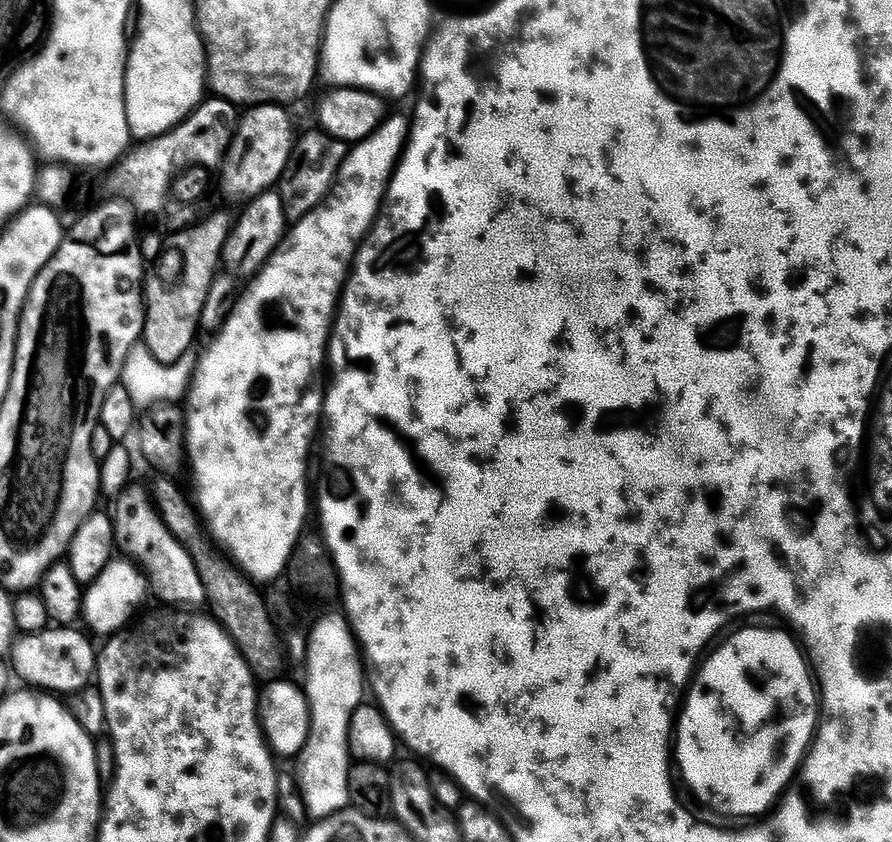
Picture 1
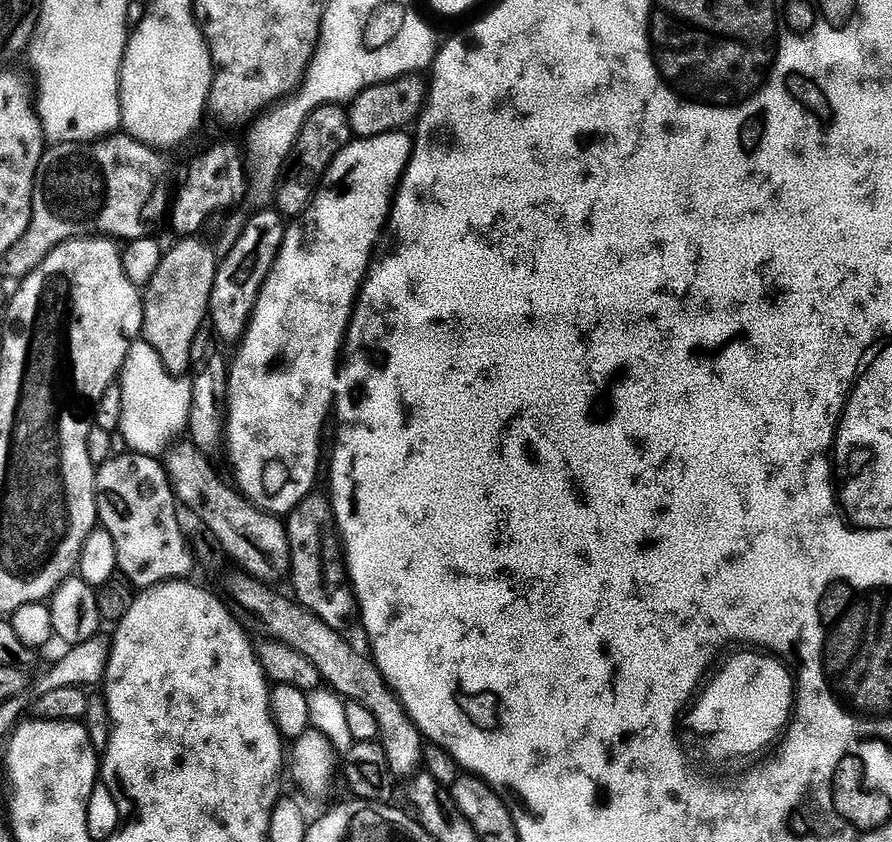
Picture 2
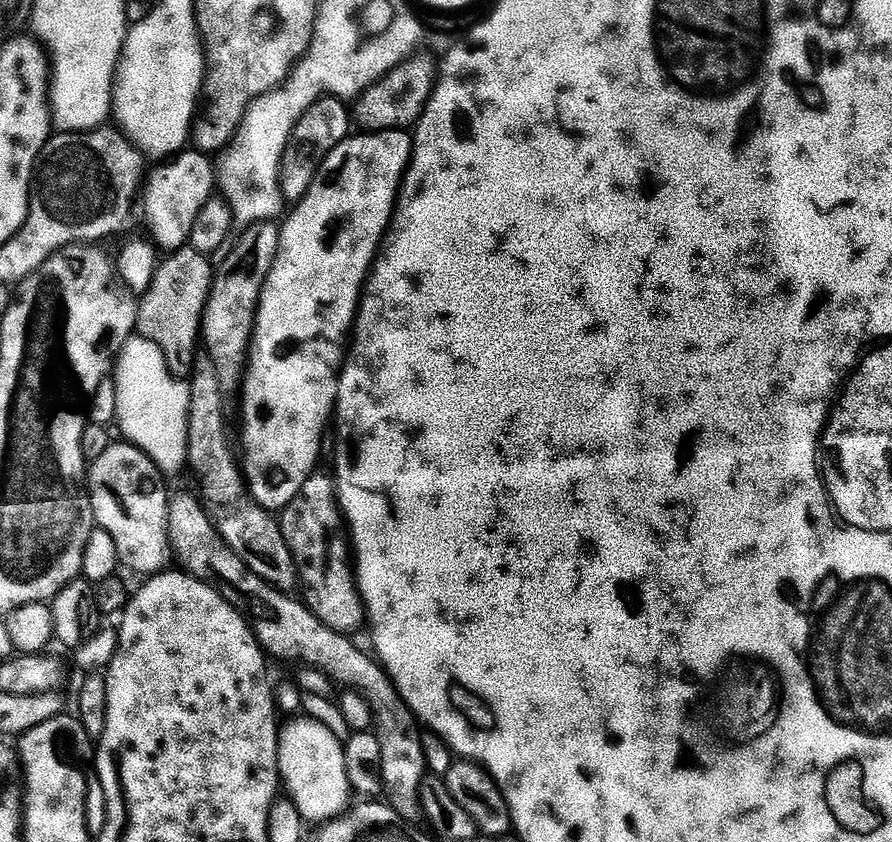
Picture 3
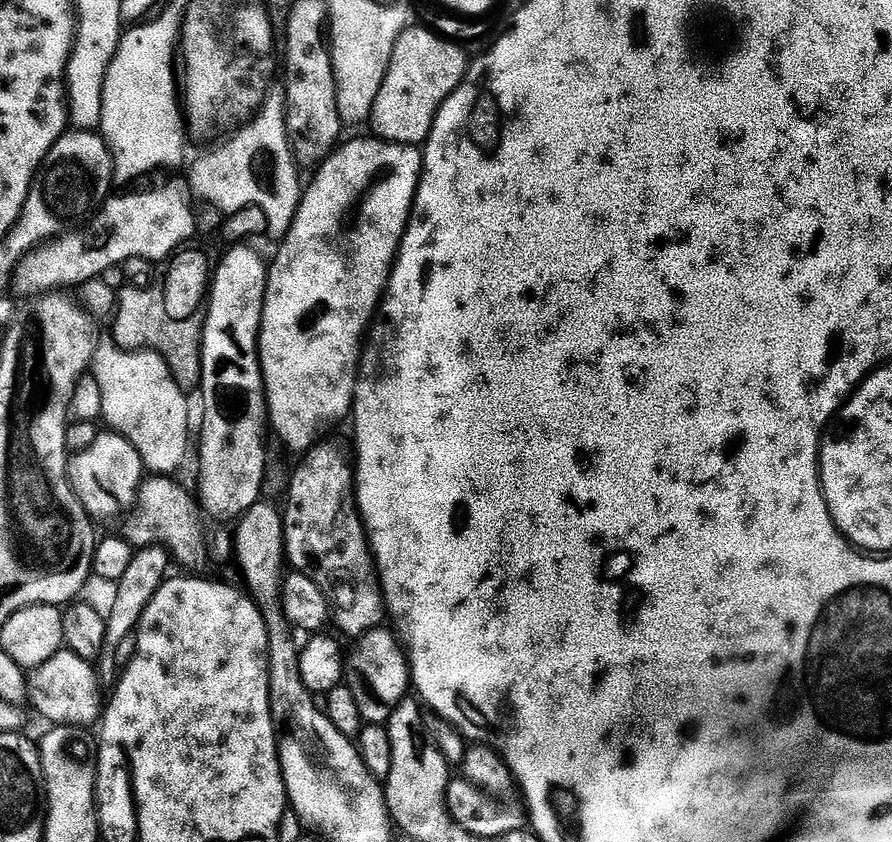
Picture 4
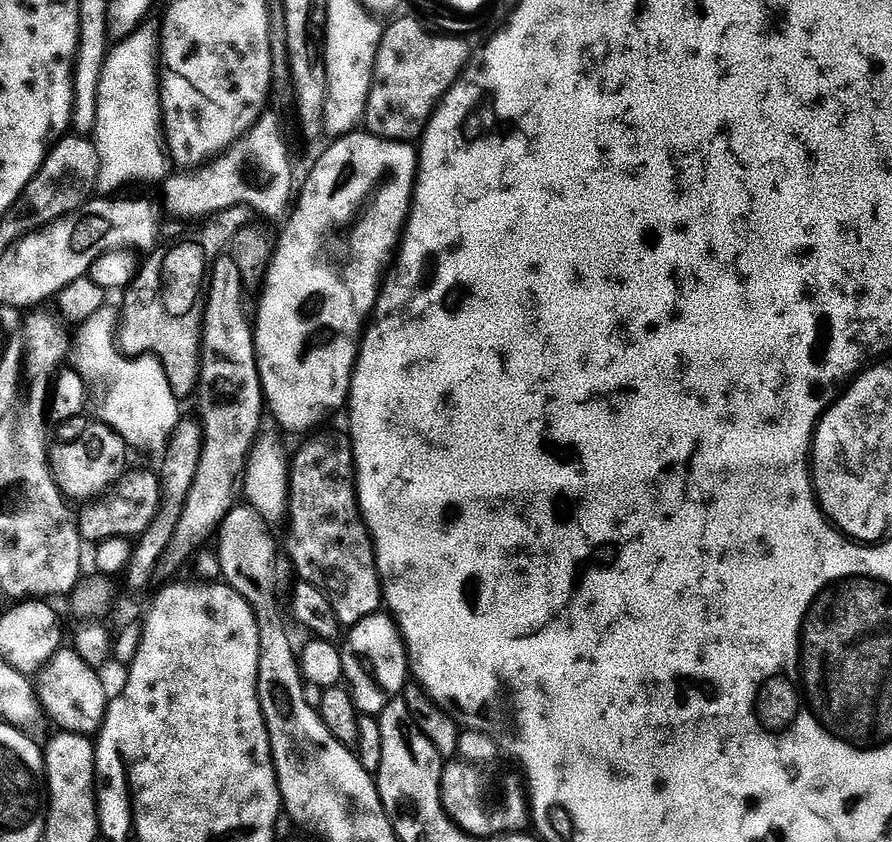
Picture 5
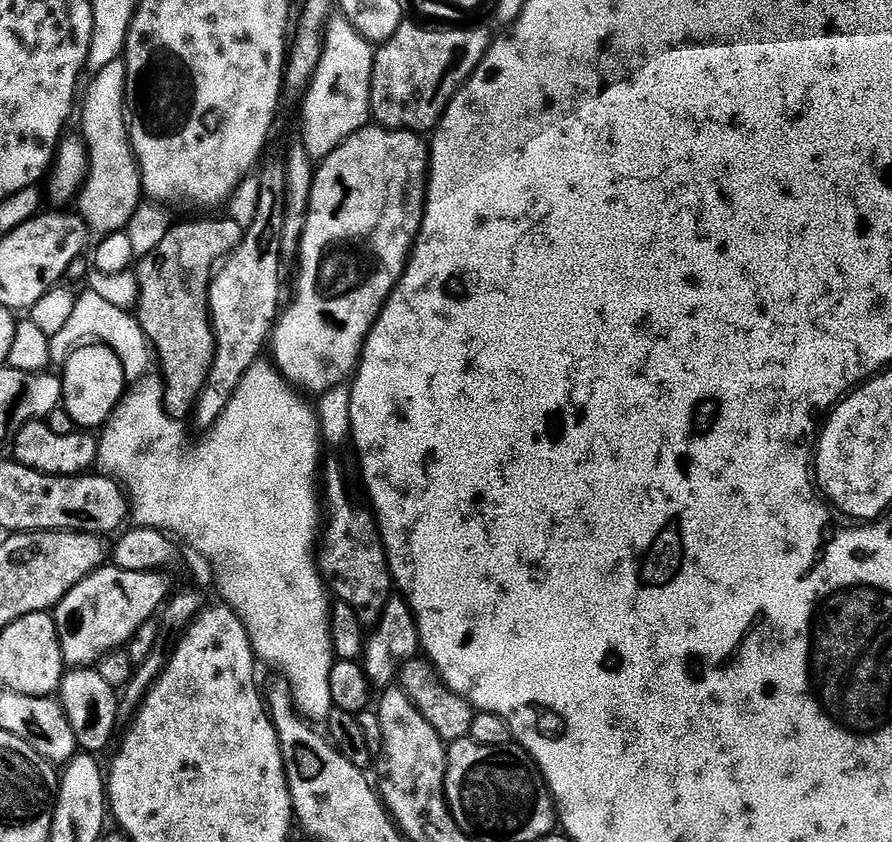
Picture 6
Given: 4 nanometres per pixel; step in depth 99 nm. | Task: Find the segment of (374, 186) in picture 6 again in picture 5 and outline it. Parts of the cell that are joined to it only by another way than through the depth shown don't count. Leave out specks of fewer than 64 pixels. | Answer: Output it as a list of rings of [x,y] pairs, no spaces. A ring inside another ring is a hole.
[[[357,130],[355,132],[348,133],[347,136],[342,136],[331,141],[332,145],[325,150],[320,156],[320,161],[316,164],[316,169],[312,172],[312,177],[304,184],[304,189],[299,189],[298,199],[295,201],[294,207],[291,209],[290,215],[287,217],[288,225],[285,226],[284,232],[279,233],[278,243],[276,246],[276,254],[272,258],[272,263],[268,266],[268,271],[266,277],[262,282],[262,293],[264,292],[264,297],[260,300],[260,313],[256,316],[256,324],[254,323],[254,339],[256,341],[256,368],[260,371],[260,384],[264,388],[264,398],[266,401],[267,411],[272,412],[272,416],[285,428],[288,432],[304,432],[303,434],[311,433],[313,430],[319,429],[320,424],[324,419],[327,418],[331,412],[336,412],[339,408],[343,409],[347,405],[350,399],[350,393],[352,390],[352,372],[356,369],[356,358],[360,354],[360,342],[366,331],[366,325],[369,323],[370,317],[375,313],[376,301],[380,298],[380,290],[386,279],[386,273],[393,267],[394,257],[397,255],[400,241],[404,238],[404,230],[408,227],[408,217],[412,211],[412,197],[416,190],[416,177],[418,175],[418,152],[411,143],[401,142],[399,140],[383,140],[377,136],[372,135],[371,132],[367,130]]]

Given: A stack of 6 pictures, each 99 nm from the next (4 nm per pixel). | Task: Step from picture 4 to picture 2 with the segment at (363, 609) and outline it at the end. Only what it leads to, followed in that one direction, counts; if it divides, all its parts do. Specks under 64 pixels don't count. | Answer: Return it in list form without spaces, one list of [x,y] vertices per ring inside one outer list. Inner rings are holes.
[[[309,494],[293,512],[287,513],[288,541],[292,559],[291,591],[296,603],[313,612],[326,626],[344,630],[351,616],[358,612],[356,593],[348,579],[342,559],[342,541],[338,535],[336,518],[332,515],[332,501],[327,495]]]

